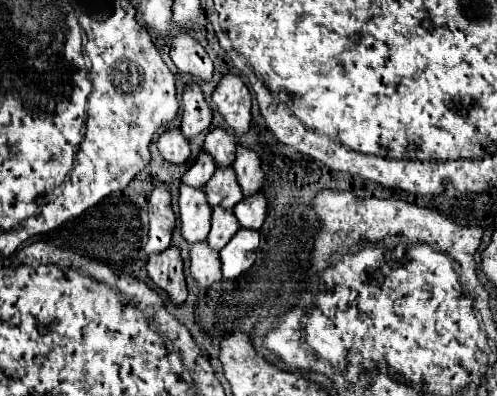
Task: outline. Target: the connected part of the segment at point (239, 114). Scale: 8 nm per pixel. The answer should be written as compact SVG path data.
M225 74L215 86L213 102L217 104L221 116L225 116L225 122L233 134L241 136L249 130L251 94L239 76Z

